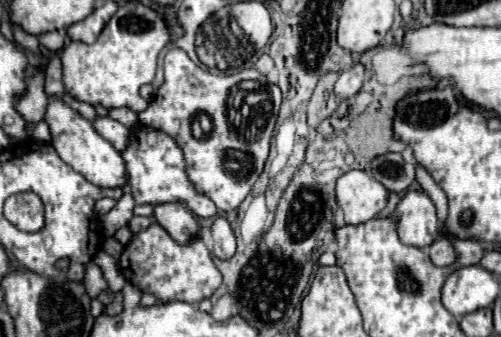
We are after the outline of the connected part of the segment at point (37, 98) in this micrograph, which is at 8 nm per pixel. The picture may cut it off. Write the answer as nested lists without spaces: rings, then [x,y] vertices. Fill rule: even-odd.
[[[42,65],[36,77],[28,81],[28,93],[18,103],[18,111],[24,115],[28,123],[34,123],[34,125],[44,117],[46,105],[48,105],[48,99],[44,95],[45,71],[46,66]]]

